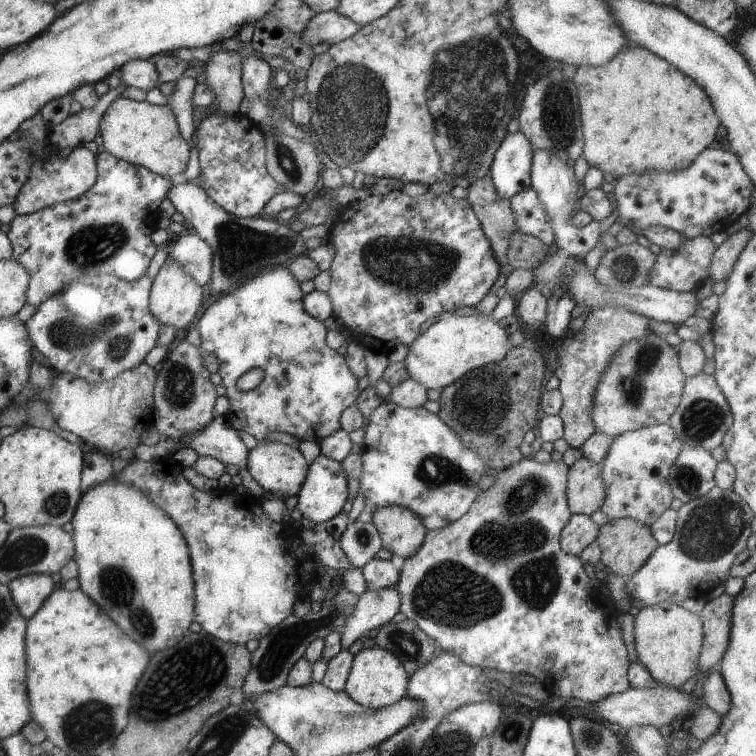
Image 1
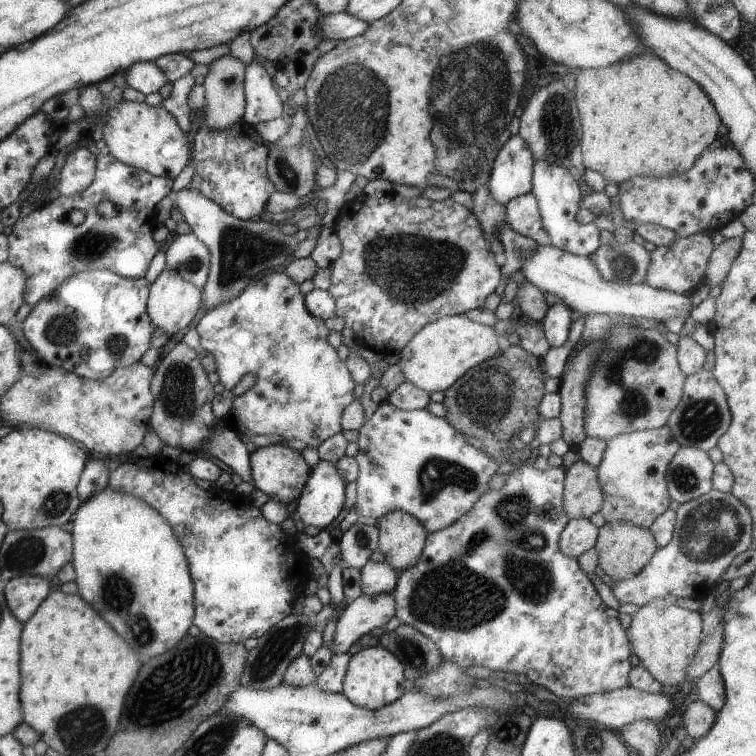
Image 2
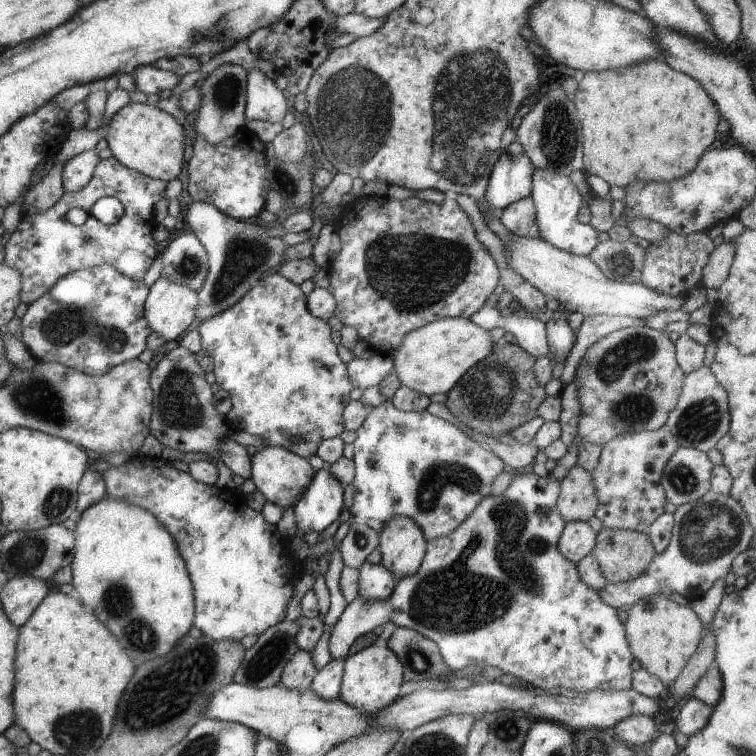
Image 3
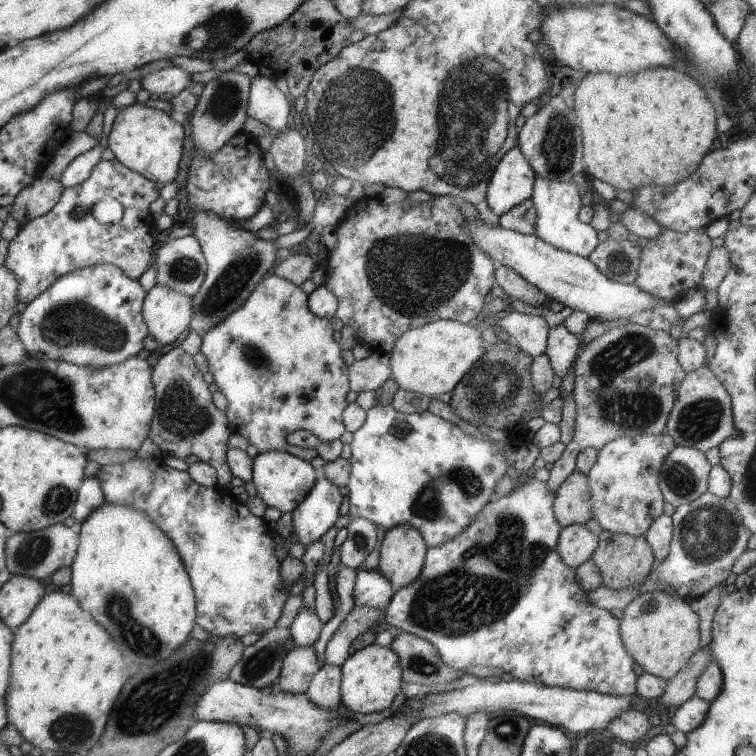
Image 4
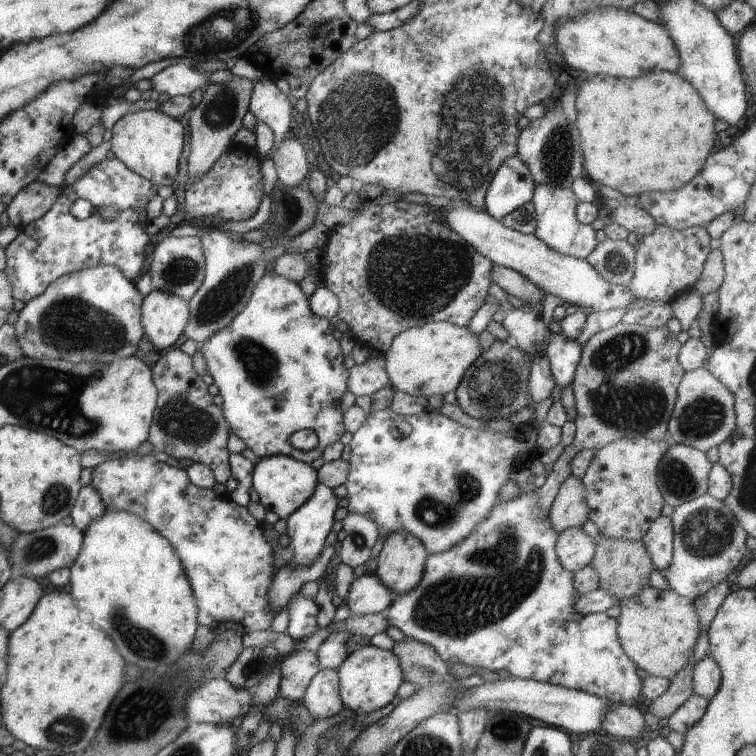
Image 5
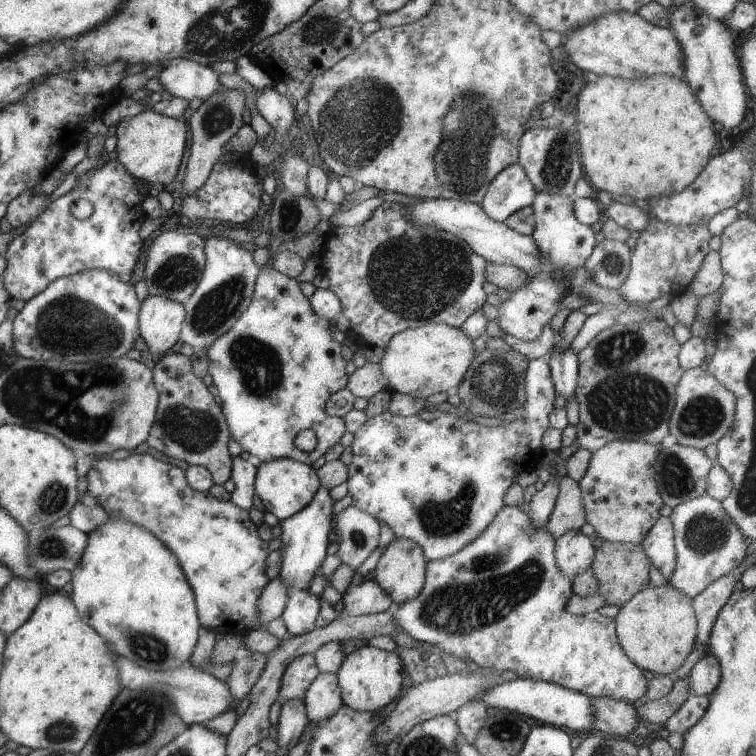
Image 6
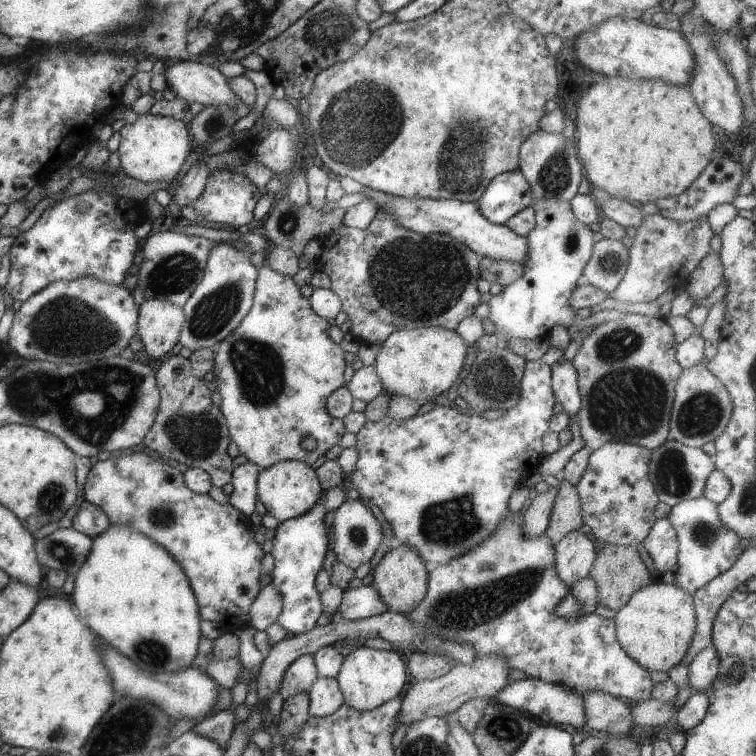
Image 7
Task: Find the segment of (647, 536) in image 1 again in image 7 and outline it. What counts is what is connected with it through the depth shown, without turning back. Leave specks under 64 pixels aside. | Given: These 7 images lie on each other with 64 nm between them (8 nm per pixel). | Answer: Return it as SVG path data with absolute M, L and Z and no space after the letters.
M599 546L588 576L596 586L596 604L605 608L620 609L629 597L651 582L651 576L641 561L636 546Z

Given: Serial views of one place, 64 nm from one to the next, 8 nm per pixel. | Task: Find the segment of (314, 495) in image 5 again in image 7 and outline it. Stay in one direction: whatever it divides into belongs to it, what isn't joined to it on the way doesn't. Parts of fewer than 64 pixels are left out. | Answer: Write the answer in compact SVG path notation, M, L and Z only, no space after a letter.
M325 491L321 492L319 500L301 516L280 522L275 528L275 538L271 544L273 570L271 570L271 586L281 596L281 612L277 616L277 624L292 634L301 634L311 630L322 612L320 593L315 589L315 576L321 570L321 563L327 552L327 538L323 516L327 512L324 507Z

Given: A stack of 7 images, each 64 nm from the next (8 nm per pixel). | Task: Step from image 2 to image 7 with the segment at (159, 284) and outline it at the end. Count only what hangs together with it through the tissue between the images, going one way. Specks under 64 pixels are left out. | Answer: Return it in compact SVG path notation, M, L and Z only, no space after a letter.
M147 298L138 306L136 334L142 350L153 360L165 356L178 342L183 324L181 306L157 298Z

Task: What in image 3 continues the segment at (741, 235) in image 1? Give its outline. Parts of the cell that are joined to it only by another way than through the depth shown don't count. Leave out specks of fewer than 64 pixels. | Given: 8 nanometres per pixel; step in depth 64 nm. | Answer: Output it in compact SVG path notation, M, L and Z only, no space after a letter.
M723 241L719 246L713 247L707 262L703 265L701 284L705 288L715 288L725 280L731 261L733 260L733 244Z

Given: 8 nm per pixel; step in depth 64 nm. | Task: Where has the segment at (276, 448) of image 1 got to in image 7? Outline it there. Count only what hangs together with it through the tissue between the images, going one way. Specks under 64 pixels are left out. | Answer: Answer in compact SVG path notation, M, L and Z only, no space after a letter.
M292 460L279 461L267 468L260 469L255 486L258 499L265 510L279 523L307 512L319 500L323 491L313 468Z

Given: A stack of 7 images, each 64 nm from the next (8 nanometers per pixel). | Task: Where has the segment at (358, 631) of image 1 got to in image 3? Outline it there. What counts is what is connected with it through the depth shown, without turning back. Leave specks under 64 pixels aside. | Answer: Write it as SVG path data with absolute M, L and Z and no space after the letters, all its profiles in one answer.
M357 595L349 604L346 604L343 612L338 617L328 640L328 650L333 660L342 660L348 655L351 644L358 636L363 636L373 630L376 626L381 626L389 621L388 600L367 600Z

